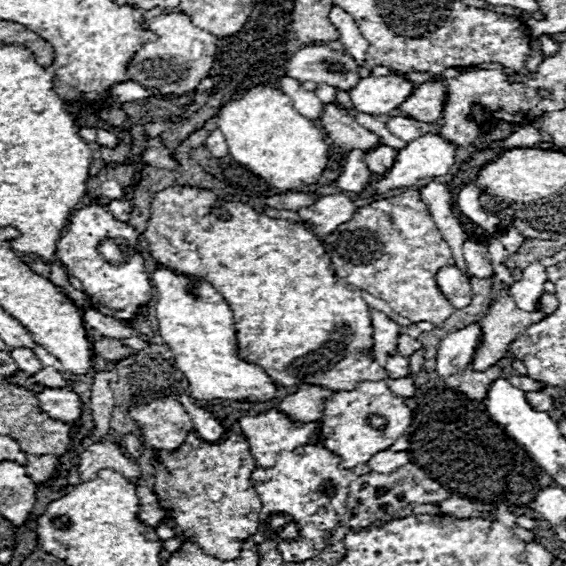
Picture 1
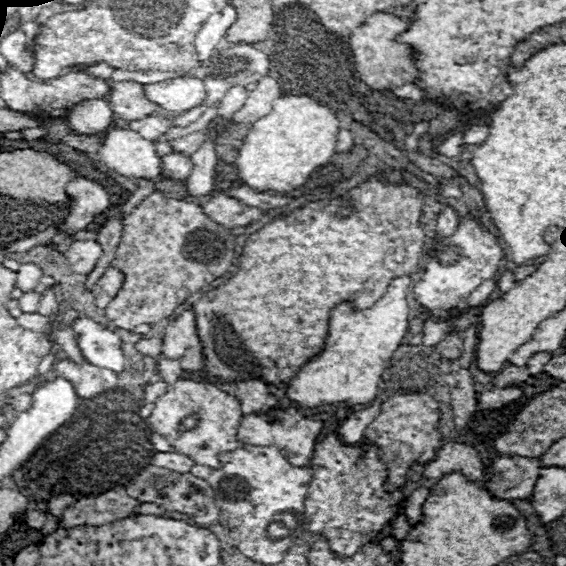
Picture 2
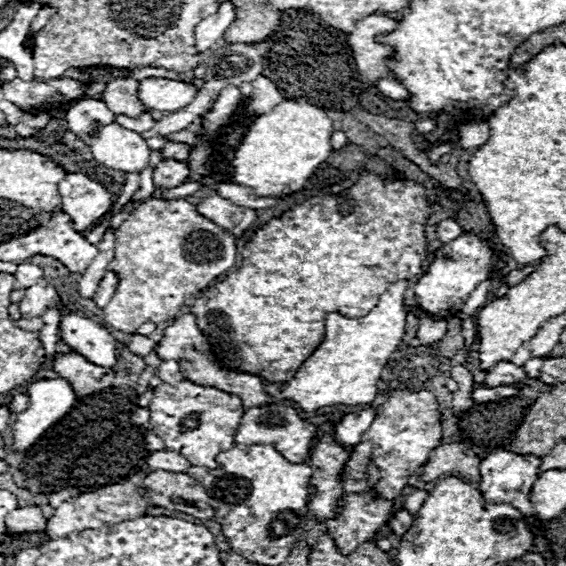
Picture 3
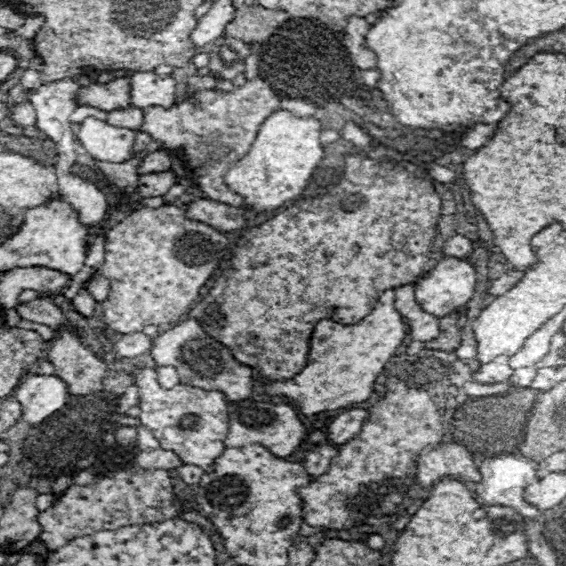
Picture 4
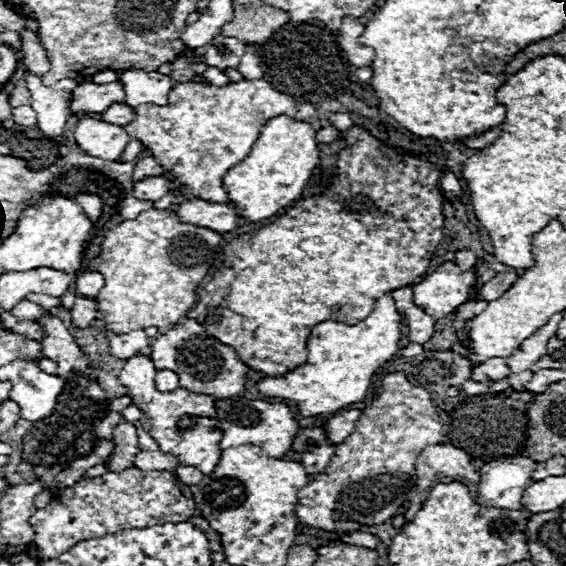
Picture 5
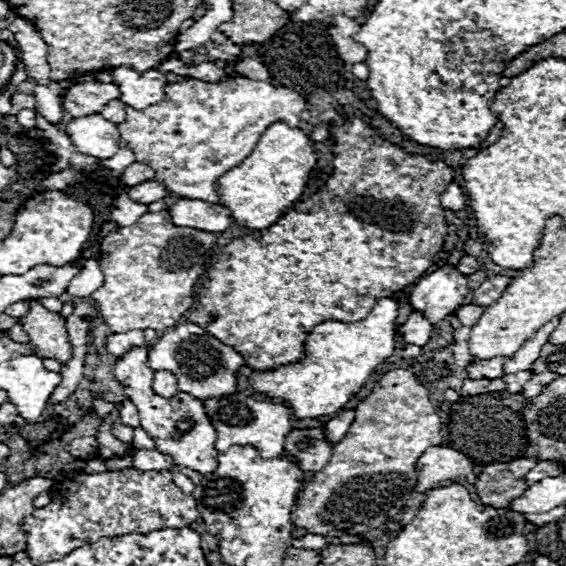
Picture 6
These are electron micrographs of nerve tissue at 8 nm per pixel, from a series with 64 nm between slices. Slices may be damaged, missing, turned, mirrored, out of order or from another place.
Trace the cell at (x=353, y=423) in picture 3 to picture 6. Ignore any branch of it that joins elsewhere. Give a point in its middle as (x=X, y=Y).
(x=335, y=431)

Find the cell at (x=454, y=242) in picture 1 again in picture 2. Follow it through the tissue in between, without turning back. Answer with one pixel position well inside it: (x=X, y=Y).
(x=110, y=236)

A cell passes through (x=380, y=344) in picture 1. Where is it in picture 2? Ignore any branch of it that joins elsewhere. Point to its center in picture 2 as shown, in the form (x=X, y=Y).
(x=181, y=342)

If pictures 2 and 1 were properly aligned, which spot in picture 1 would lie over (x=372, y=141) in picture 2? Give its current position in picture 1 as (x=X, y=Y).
(x=193, y=141)

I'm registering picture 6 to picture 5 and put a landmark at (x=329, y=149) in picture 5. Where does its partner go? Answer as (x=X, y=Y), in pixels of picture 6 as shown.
(x=329, y=149)

